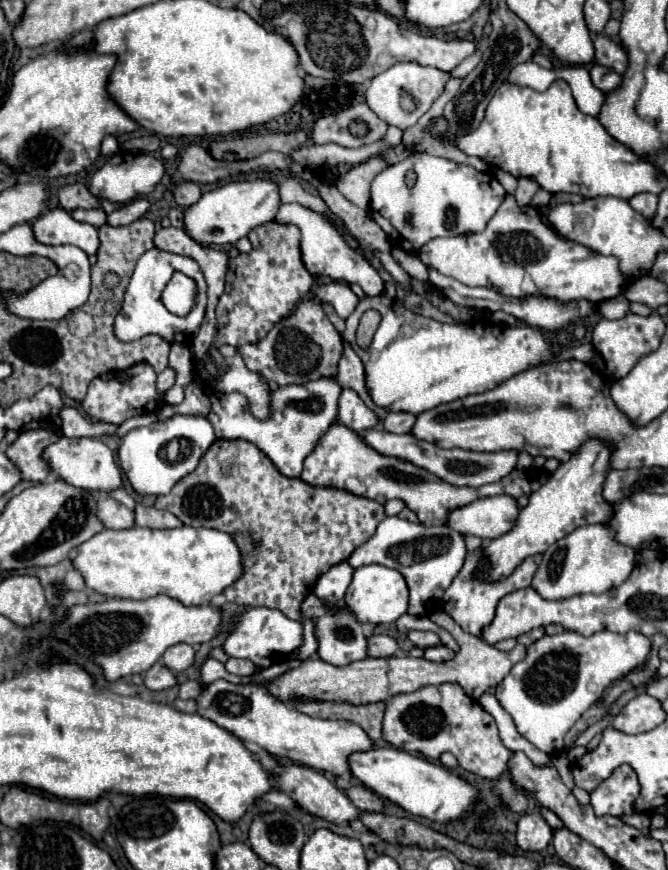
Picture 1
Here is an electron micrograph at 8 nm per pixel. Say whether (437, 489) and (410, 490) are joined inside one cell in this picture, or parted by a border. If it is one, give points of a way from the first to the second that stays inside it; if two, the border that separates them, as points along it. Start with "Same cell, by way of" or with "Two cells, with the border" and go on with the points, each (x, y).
Same cell, by way of (423, 489)

